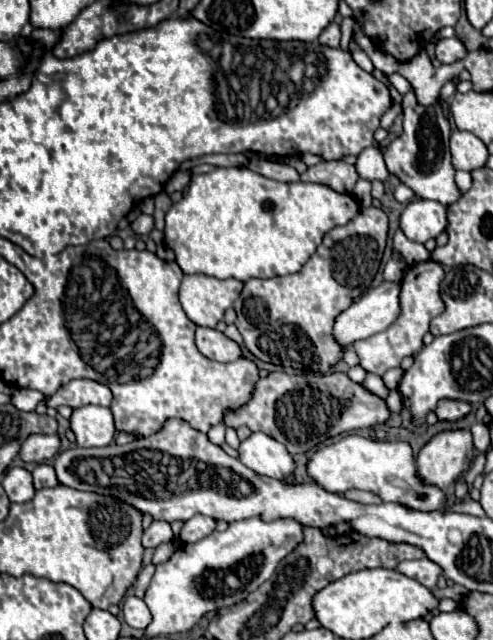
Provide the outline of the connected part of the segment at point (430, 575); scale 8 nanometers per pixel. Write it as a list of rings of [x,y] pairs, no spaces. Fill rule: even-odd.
[[[421,558],[421,560],[407,560],[407,562],[399,562],[397,570],[409,578],[415,578],[417,582],[421,582],[423,586],[427,586],[429,590],[433,590],[437,586],[437,578],[441,574],[441,568],[431,562],[429,558]]]

